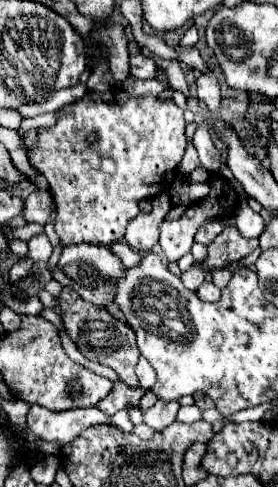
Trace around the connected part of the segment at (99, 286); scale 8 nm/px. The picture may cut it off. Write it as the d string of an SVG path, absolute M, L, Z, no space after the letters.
M80 243L80 245L62 247L60 263L52 271L52 275L64 287L72 287L84 301L96 303L96 307L106 307L108 303L114 301L116 279L120 279L120 275L124 275L124 271L126 271L126 267L122 265L120 257L116 257L108 247L92 245L92 243Z

